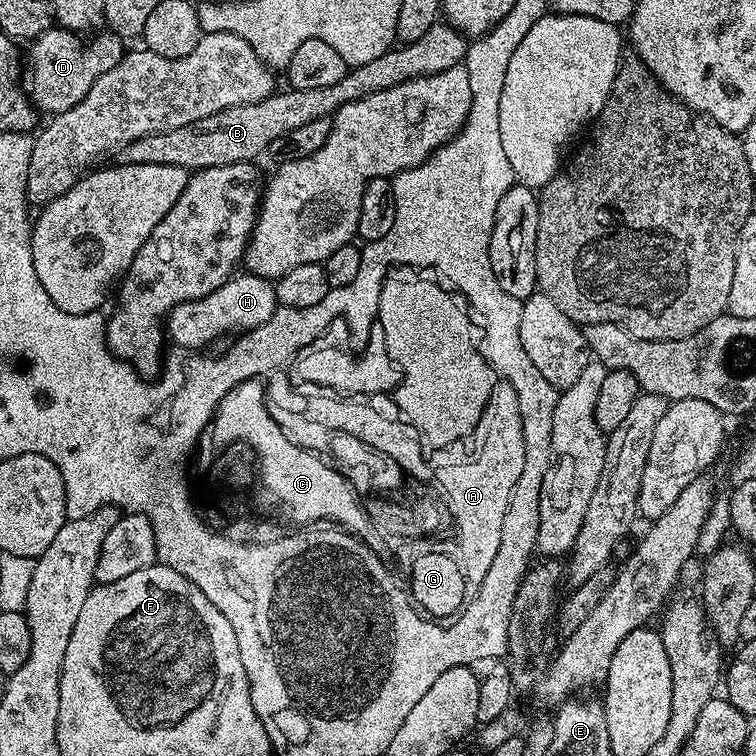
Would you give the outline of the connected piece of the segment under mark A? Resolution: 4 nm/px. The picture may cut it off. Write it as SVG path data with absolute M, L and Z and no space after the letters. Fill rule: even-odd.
M497 379L475 435L480 436L476 461L473 464L456 464L440 476L446 512L456 512L456 520L460 520L460 525L454 530L454 539L464 544L460 552L463 553L465 572L468 572L473 582L485 575L498 554L498 546L502 546L502 521L510 506L510 494L514 494L514 486L518 486L522 462L526 462L526 442L518 394L514 394L514 386L510 386L508 380Z

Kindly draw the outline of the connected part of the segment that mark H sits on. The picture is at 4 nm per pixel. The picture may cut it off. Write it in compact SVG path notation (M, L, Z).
M251 274L233 275L214 294L206 294L206 298L187 300L174 306L168 313L166 336L180 350L202 350L211 340L224 336L227 332L243 334L252 328L262 326L262 322L270 322L277 310L276 285L271 280Z

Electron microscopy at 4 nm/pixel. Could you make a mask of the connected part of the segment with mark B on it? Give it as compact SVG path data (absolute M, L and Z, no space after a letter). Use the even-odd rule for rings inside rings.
M438 22L414 43L393 46L378 58L352 68L342 82L334 82L334 86L322 86L319 90L280 90L257 104L218 110L218 114L210 114L210 118L202 118L190 126L178 126L178 130L155 132L152 136L138 138L133 144L125 144L119 149L118 156L125 164L174 166L189 170L247 164L255 161L255 156L263 157L274 138L282 138L282 134L290 134L290 130L298 130L298 126L306 126L306 122L314 122L314 118L335 117L336 111L346 106L346 102L366 98L378 90L393 88L419 76L461 67L468 59L469 43L469 37L463 36L451 24Z

